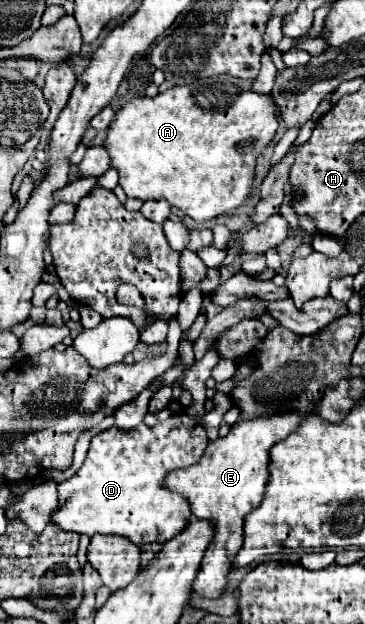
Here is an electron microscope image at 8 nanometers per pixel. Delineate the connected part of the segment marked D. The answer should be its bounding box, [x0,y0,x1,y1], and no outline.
[50,413,208,545]

